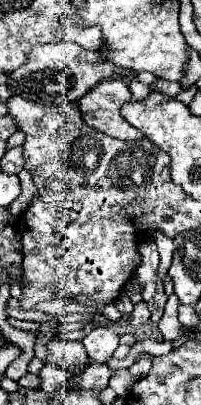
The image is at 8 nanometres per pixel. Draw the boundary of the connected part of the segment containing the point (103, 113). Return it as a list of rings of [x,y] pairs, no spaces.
[[[102,80],[92,92],[88,92],[88,96],[80,98],[78,108],[88,126],[118,140],[138,140],[142,134],[120,116],[120,104],[130,98],[132,94],[126,82]]]

